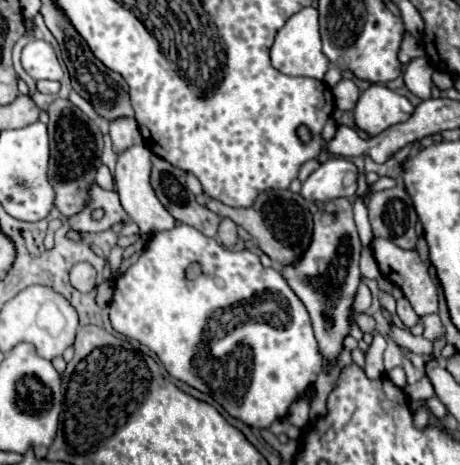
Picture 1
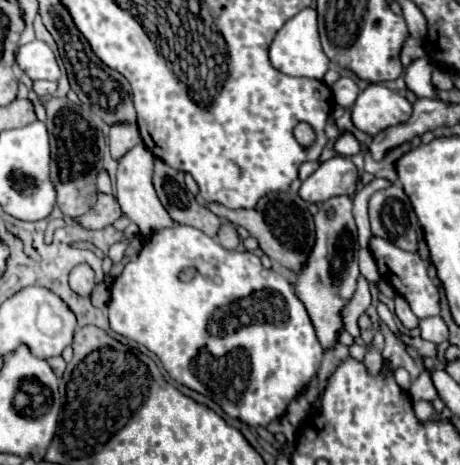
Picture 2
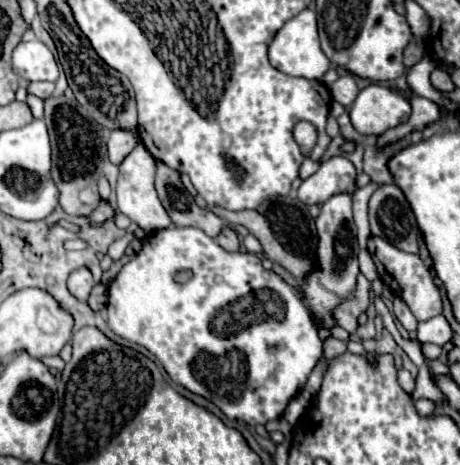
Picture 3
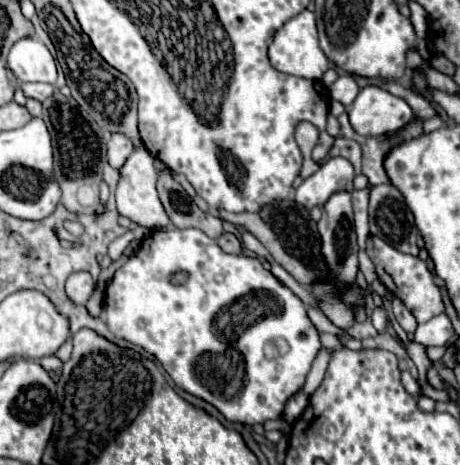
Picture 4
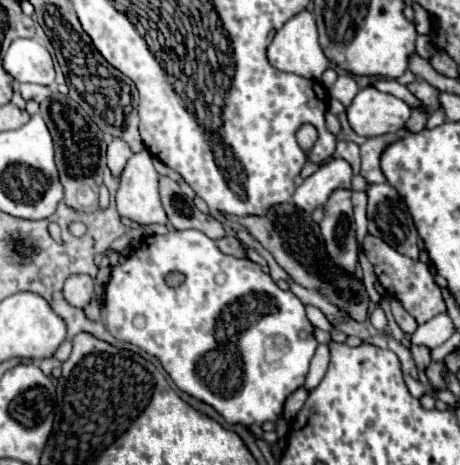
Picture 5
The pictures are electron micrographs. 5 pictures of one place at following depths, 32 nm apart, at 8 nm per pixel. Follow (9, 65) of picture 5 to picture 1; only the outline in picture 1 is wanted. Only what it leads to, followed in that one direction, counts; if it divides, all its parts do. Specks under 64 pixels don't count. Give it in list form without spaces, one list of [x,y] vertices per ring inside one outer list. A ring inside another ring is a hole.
[[[32,40],[22,50],[22,68],[34,80],[60,80],[64,70],[58,62],[54,48],[44,40]]]

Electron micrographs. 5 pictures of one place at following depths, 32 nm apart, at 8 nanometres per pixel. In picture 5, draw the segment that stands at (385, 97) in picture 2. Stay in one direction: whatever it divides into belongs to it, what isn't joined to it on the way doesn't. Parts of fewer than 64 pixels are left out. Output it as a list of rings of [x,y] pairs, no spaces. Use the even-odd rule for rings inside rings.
[[[366,86],[356,94],[352,104],[346,108],[346,114],[356,134],[380,136],[404,128],[412,108],[392,94]]]

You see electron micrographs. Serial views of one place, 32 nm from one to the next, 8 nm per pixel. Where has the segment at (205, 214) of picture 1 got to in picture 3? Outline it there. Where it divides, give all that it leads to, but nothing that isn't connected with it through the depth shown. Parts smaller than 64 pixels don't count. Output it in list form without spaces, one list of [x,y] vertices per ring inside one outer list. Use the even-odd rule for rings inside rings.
[[[164,162],[156,164],[156,192],[176,226],[200,228],[210,238],[218,236],[218,232],[222,230],[224,220],[212,214],[208,208],[200,208],[194,202],[194,196],[184,188],[180,172],[166,166]]]

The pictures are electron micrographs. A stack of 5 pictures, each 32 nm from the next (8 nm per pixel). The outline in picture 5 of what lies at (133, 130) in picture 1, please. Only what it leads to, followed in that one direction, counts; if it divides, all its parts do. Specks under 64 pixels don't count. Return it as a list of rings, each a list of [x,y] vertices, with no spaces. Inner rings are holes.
[[[112,138],[112,142],[108,144],[108,168],[116,176],[120,176],[120,172],[130,156],[132,156],[132,150],[130,150],[128,142],[122,138]]]

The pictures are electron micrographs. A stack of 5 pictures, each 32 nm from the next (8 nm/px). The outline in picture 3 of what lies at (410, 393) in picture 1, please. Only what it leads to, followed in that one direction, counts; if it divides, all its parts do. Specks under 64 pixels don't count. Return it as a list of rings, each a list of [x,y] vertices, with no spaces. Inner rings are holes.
[[[416,382],[416,390],[412,392],[412,398],[414,400],[430,398],[432,402],[436,402],[436,400],[442,400],[442,394],[440,394],[440,390],[436,388],[434,382],[430,382],[430,386],[424,386],[424,382]]]

